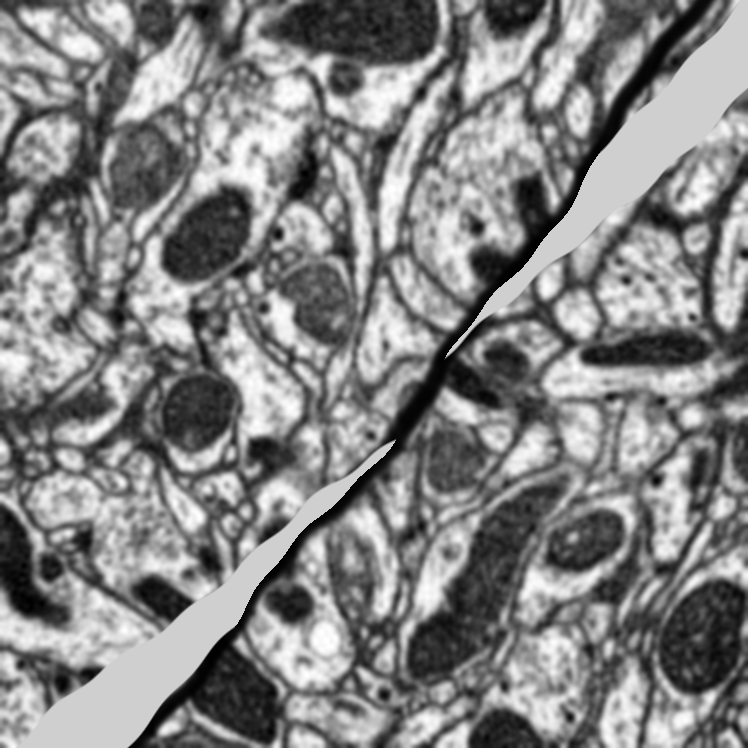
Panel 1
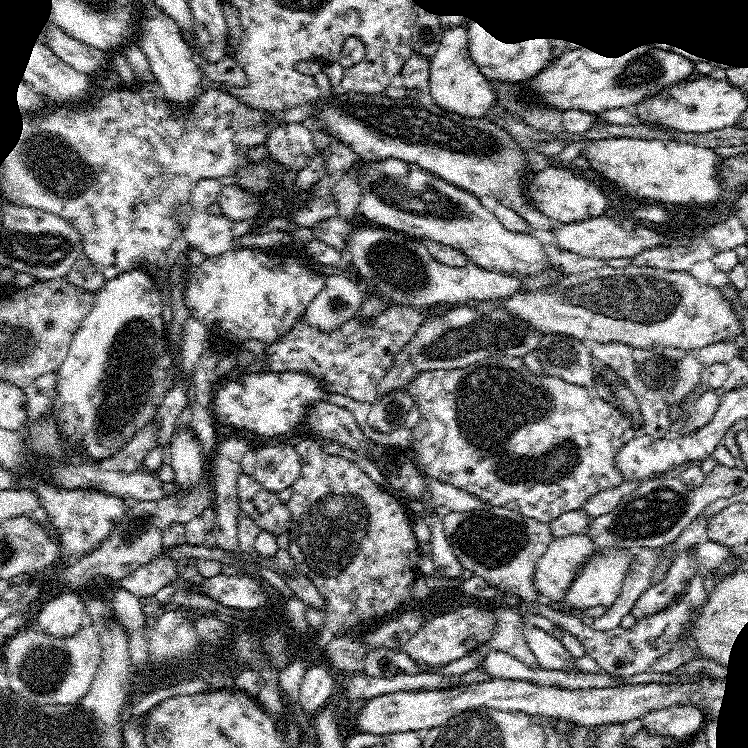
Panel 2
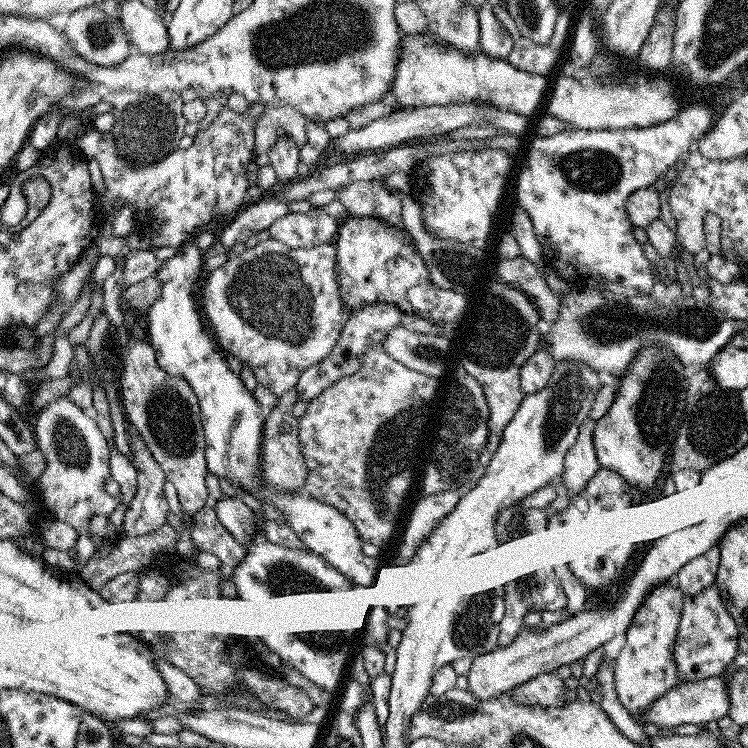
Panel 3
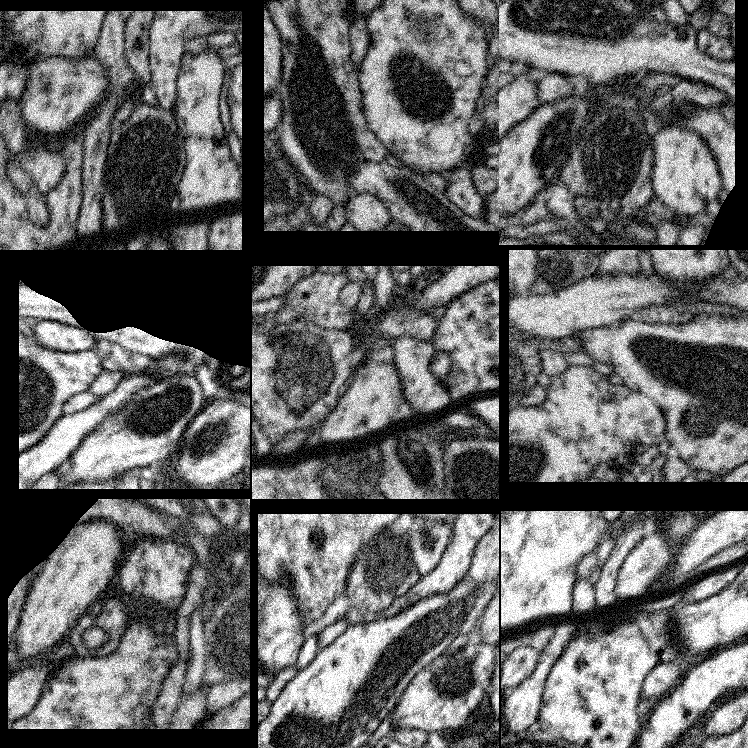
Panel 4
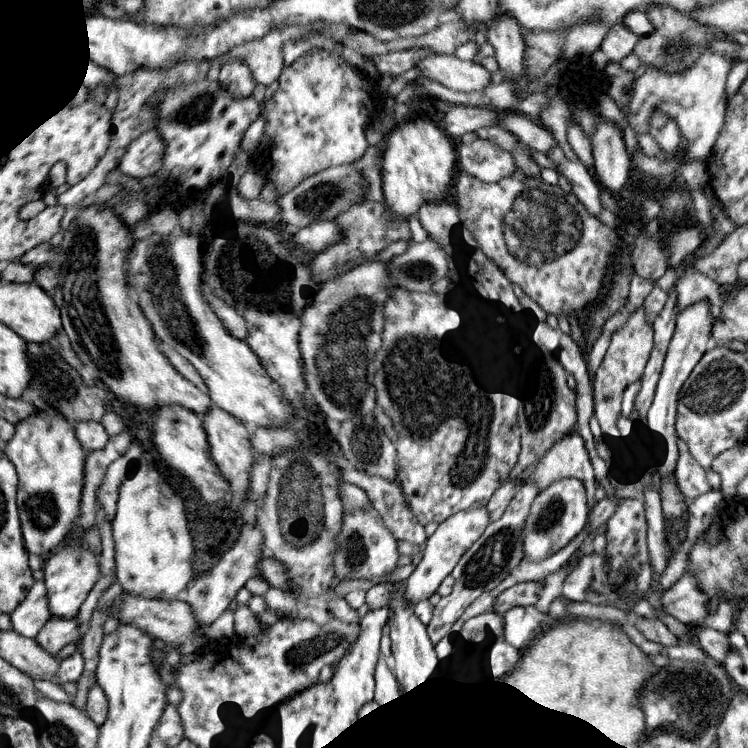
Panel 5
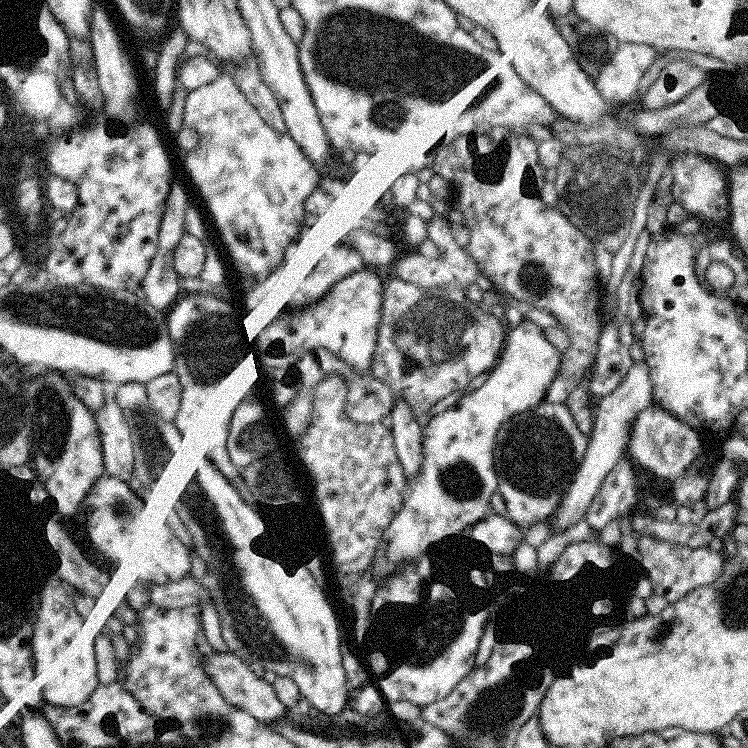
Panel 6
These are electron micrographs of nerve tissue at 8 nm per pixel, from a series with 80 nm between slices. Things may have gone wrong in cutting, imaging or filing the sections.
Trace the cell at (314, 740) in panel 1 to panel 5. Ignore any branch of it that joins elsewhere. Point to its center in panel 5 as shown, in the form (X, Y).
(498, 658)

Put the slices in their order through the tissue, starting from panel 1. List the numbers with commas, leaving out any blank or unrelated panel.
1, 4, 6, 3, 5, 2

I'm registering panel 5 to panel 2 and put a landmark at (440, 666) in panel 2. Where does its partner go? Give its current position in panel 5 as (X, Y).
(645, 358)

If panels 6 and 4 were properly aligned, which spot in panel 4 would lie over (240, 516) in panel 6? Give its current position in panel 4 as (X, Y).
(395, 627)

